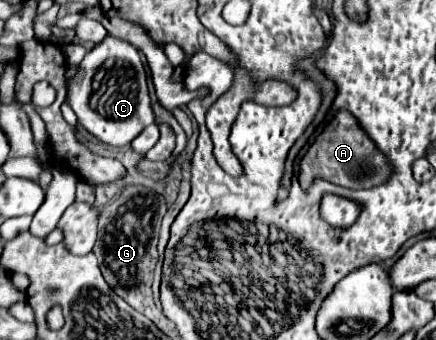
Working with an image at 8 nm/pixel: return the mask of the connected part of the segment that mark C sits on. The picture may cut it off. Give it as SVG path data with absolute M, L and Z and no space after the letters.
M107 35L91 51L87 51L75 75L69 77L67 103L75 111L79 125L83 125L93 137L113 147L129 145L137 133L155 123L139 49L113 35Z

